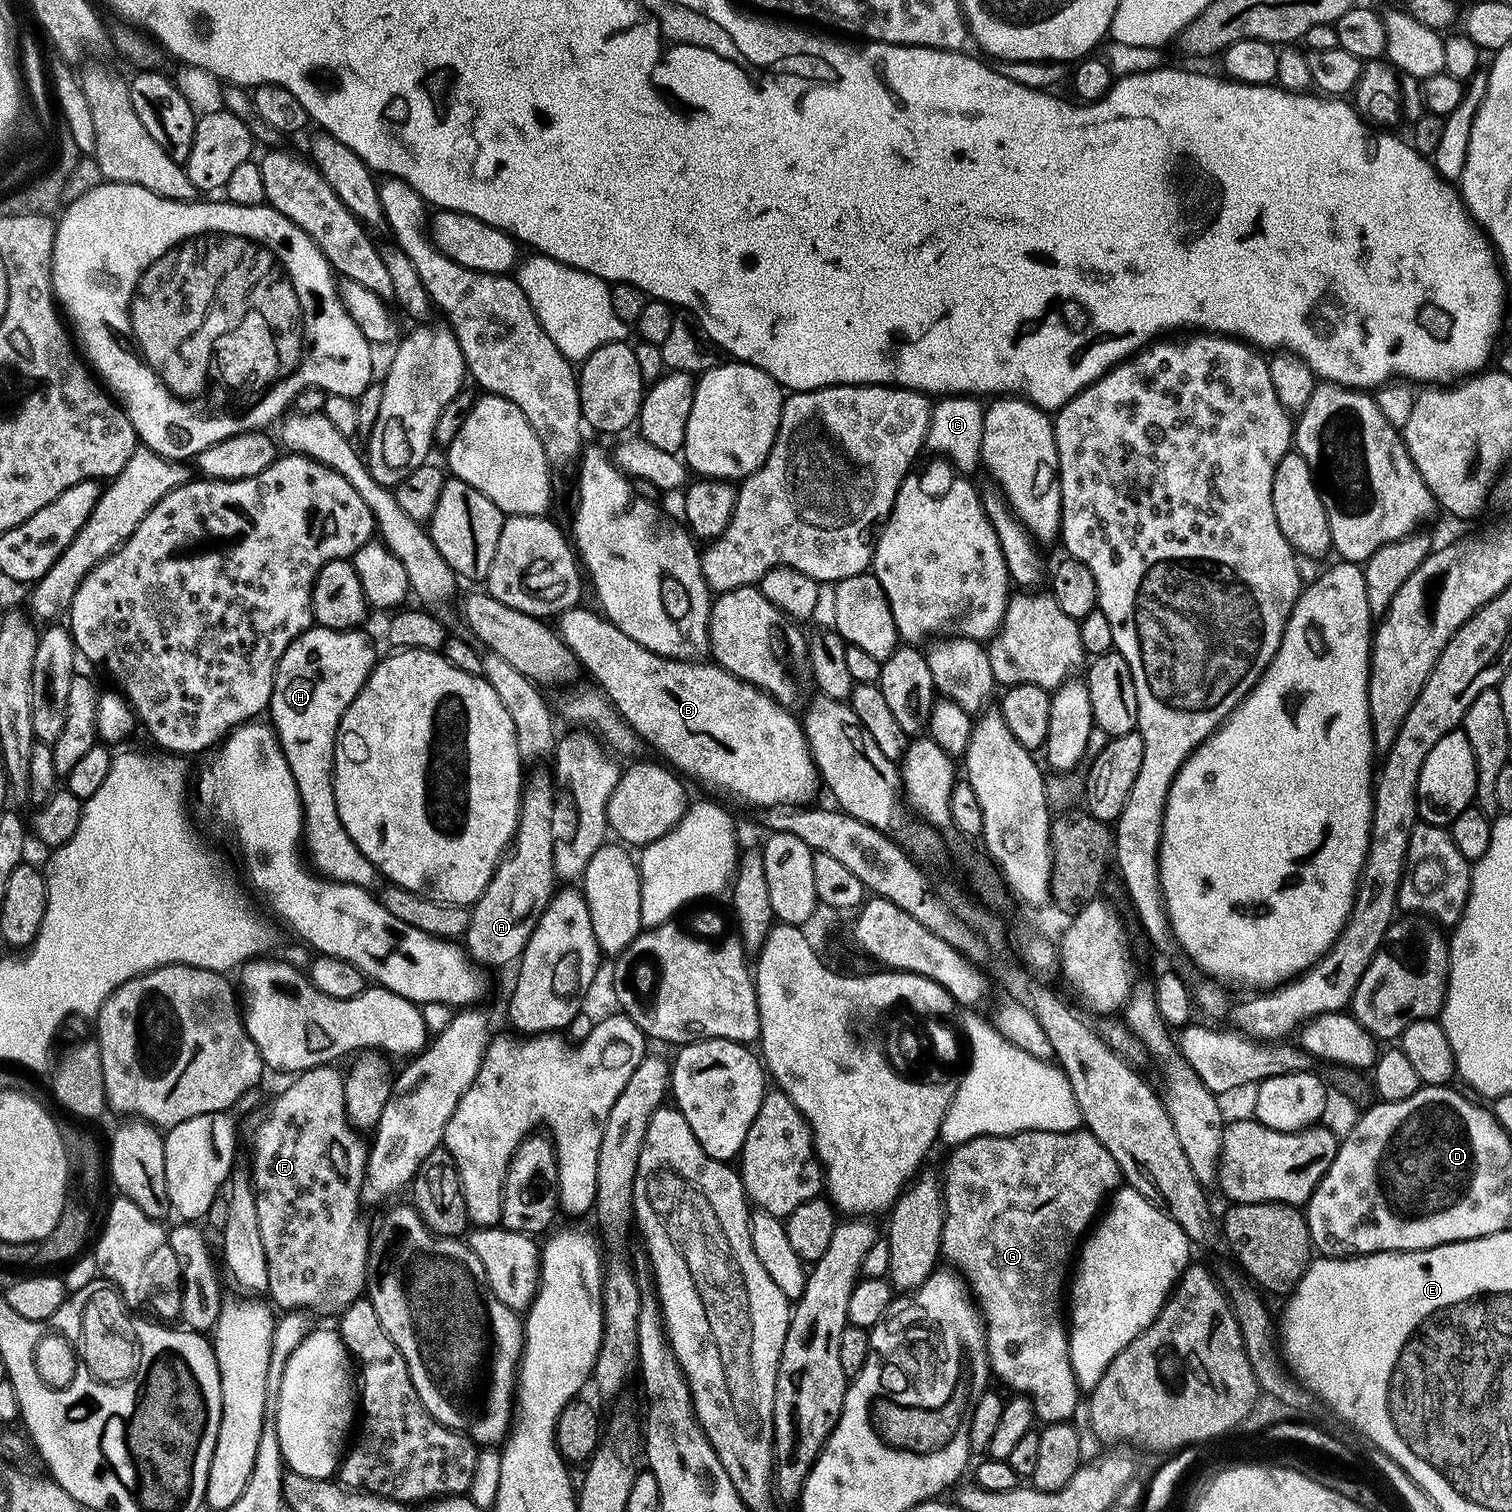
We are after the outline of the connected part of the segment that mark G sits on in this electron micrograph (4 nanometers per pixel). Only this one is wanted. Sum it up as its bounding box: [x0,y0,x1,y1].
[940,1130,1122,1425]

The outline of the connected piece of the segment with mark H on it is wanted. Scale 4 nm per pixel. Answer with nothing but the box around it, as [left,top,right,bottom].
[267,626,378,885]

